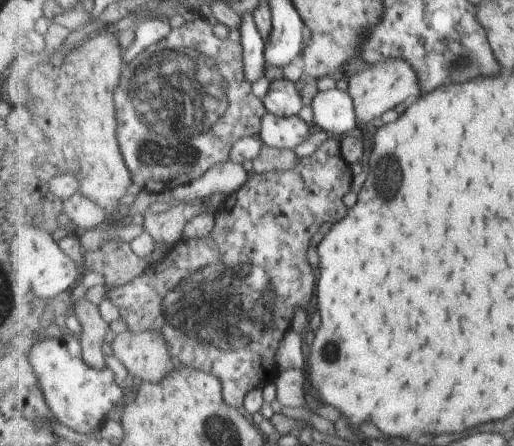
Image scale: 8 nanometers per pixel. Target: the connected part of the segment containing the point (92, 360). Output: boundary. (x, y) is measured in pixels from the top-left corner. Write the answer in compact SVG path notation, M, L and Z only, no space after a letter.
M80 299L80 303L72 309L82 325L79 338L86 363L93 368L103 370L106 369L106 354L109 353L104 341L111 324L106 323L98 311L100 311L98 306L89 299Z

